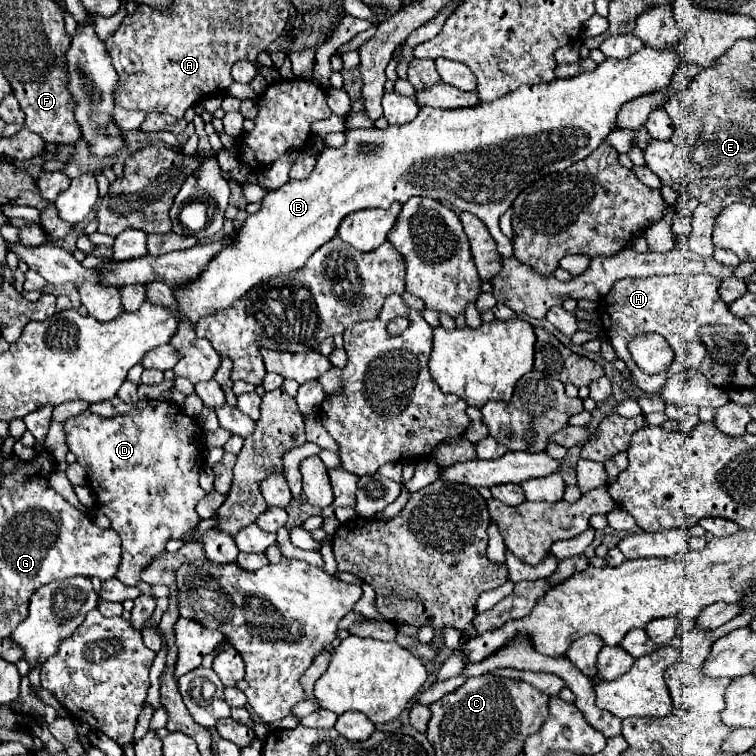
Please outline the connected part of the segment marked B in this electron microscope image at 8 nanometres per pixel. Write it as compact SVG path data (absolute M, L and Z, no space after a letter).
M676 46L672 48L666 48L666 50L650 50L650 48L642 48L640 52L632 54L632 58L628 60L604 60L602 64L598 64L598 68L594 72L586 72L586 74L580 74L580 76L574 76L574 78L566 78L566 80L552 80L552 82L544 82L544 84L534 84L534 86L520 86L516 92L508 94L508 96L502 96L500 100L494 100L490 104L478 104L478 106L472 106L472 108L458 108L458 110L444 110L444 108L432 108L432 106L420 106L420 112L418 116L404 124L404 126L388 126L386 130L378 130L378 128L358 128L358 130L348 130L346 132L346 144L340 146L340 148L324 148L324 152L318 156L318 164L314 168L314 172L306 178L306 180L288 180L284 186L280 186L278 190L272 190L264 200L262 200L262 210L258 214L252 214L246 218L244 226L238 230L236 234L236 240L234 240L234 246L228 246L224 248L224 252L220 252L216 256L216 260L212 260L208 264L208 268L202 272L202 276L192 282L192 286L184 286L184 288L178 288L174 290L176 294L176 300L180 304L180 312L192 322L192 326L196 324L196 320L204 314L210 314L214 310L220 310L220 308L228 308L234 300L238 300L240 296L244 296L254 284L258 282L264 282L266 278L272 278L276 274L286 274L286 272L294 272L298 268L302 268L306 264L306 260L314 254L314 250L318 250L322 244L326 244L332 236L336 236L336 230L338 230L338 224L344 216L356 212L356 210L364 210L364 208L390 208L390 204L394 200L398 202L406 202L410 196L428 196L428 198L434 198L434 200L440 200L440 202L446 202L446 204L452 204L460 210L468 210L472 214L476 214L480 220L484 220L484 224L488 226L492 238L496 240L498 244L498 252L502 258L512 258L514 256L514 250L512 250L512 242L502 234L500 230L500 218L502 214L512 206L514 198L534 180L538 180L540 176L544 174L550 174L550 172L562 172L566 170L568 166L576 164L578 160L584 160L586 156L590 156L592 152L600 146L600 144L606 139L608 134L615 129L616 120L618 120L618 112L622 108L622 104L634 100L636 96L642 96L642 94L650 94L654 90L660 90L664 86L670 84L674 72L678 70L680 66L680 58L678 58L678 52L676 52Z

